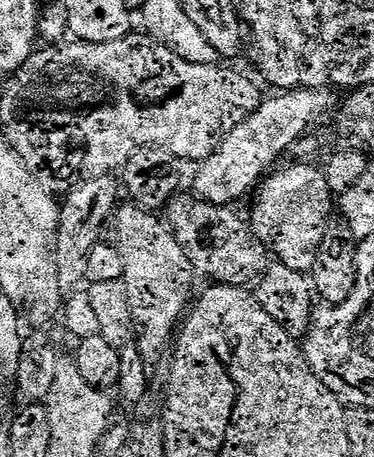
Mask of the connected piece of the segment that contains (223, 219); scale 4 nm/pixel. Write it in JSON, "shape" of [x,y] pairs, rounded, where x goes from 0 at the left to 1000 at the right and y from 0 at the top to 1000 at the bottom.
{"shape":[[[479,422],[449,440],[444,451],[447,490],[455,495],[460,510],[476,523],[497,562],[508,567],[516,591],[561,608],[561,615],[599,624],[660,626],[663,615],[676,617],[695,567],[711,558],[711,547],[698,530],[676,510],[671,495],[626,462],[618,451],[572,449],[521,425]]]}

